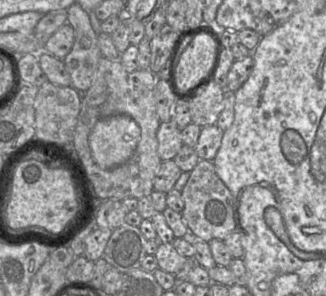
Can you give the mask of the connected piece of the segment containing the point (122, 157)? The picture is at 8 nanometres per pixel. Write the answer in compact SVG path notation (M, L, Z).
M127 115L100 119L89 134L89 147L95 163L110 170L127 162L140 140L140 127Z

